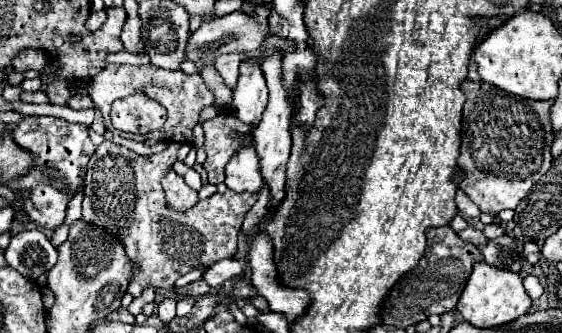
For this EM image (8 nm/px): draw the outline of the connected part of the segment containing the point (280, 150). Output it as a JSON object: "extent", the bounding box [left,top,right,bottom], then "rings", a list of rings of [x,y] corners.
{"extent":[253,53,291,207],"rings":[[[273,53],[271,57],[267,57],[261,63],[261,69],[265,73],[267,87],[269,87],[269,105],[263,113],[261,123],[253,131],[253,141],[255,141],[255,151],[257,151],[257,157],[259,157],[259,165],[261,165],[263,183],[269,189],[269,205],[267,207],[275,207],[275,203],[281,203],[281,199],[285,195],[285,169],[287,169],[289,151],[291,151],[291,133],[289,133],[291,103],[287,99],[287,91],[283,87],[283,79],[281,79],[281,59],[283,59],[281,53]]]}

